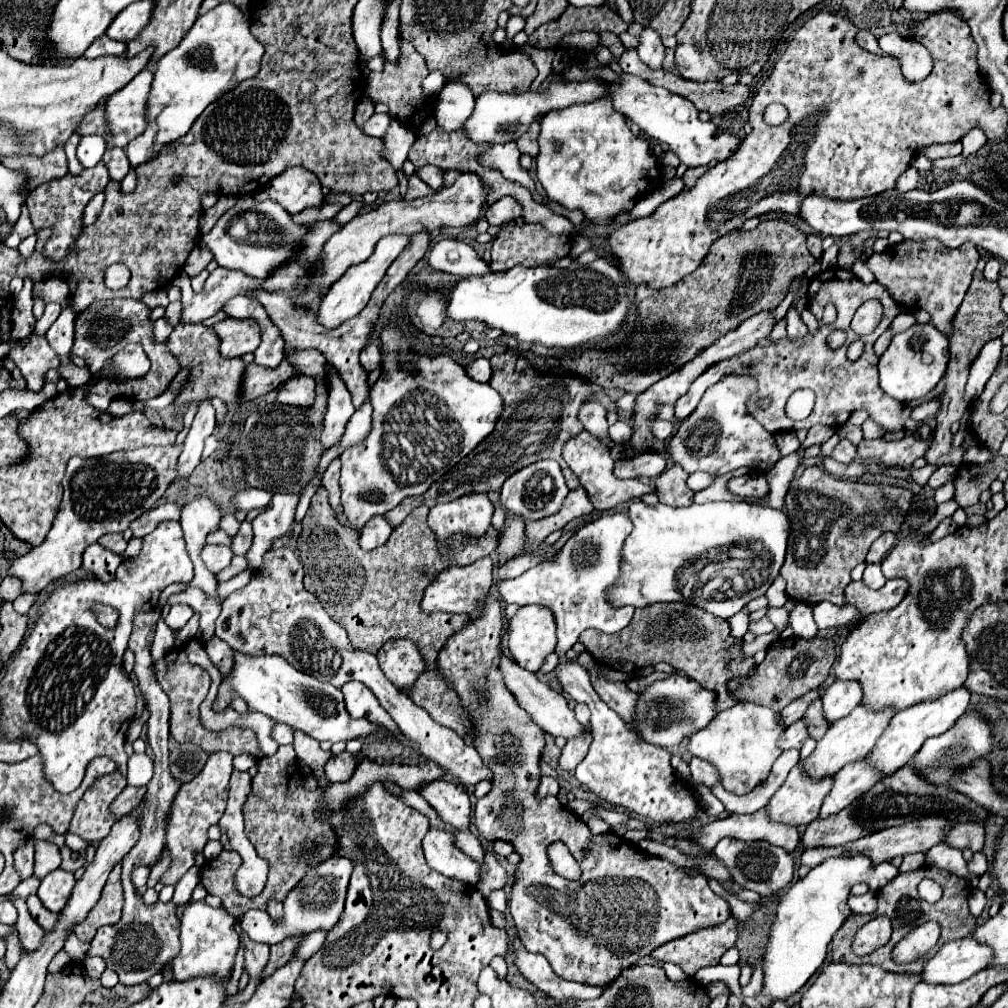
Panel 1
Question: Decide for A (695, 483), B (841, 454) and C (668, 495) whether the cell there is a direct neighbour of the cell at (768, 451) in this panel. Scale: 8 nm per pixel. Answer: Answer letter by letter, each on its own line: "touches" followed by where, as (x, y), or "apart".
A: touches (703, 471)
B: apart
C: touches (683, 468)

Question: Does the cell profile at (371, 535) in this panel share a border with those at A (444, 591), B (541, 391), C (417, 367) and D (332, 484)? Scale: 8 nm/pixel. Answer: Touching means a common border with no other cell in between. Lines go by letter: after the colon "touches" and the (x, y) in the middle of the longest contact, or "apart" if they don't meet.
A: apart
B: touches (388, 522)
C: touches (370, 518)
D: apart

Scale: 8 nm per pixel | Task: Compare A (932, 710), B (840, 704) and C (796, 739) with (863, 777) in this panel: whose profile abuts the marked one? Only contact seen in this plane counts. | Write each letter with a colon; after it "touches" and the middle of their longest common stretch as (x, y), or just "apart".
A: touches (872, 767)
B: apart
C: apart

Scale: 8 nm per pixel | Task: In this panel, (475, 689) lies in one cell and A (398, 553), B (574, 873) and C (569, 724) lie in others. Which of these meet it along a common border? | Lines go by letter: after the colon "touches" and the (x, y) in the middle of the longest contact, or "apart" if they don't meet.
A: touches (451, 686)
B: touches (572, 856)
C: touches (516, 700)

